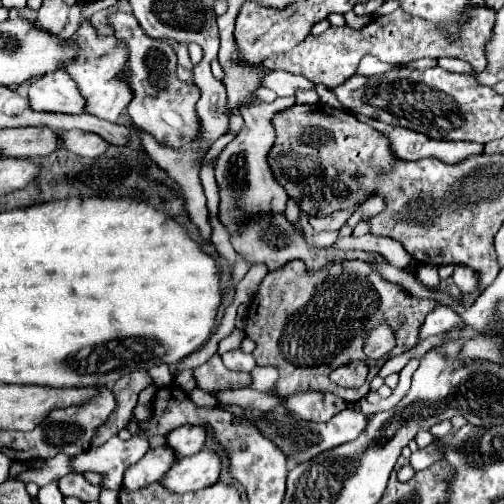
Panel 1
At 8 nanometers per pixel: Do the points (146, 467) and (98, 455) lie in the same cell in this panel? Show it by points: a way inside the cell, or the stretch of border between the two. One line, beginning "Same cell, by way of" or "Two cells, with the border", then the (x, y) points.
Two cells, with the border (121, 490), (125, 470), (141, 460), (150, 447)

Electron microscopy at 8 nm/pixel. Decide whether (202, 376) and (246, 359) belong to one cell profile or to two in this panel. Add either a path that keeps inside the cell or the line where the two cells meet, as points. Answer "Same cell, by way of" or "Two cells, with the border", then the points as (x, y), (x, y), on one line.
Two cells, with the border (221, 355), (223, 364), (229, 370), (250, 373)

